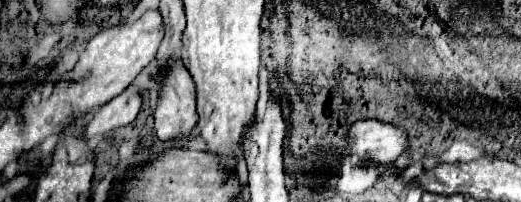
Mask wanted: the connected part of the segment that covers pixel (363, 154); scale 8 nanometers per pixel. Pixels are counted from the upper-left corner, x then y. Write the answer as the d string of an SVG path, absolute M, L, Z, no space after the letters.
M357 121L347 133L349 155L357 155L361 163L389 165L407 147L407 135L387 123L379 121Z

